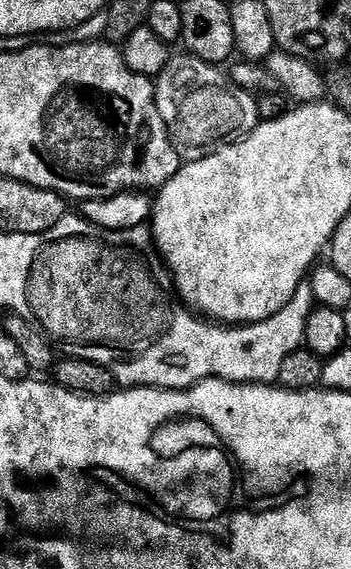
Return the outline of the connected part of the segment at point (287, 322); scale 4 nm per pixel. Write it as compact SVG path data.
M69 212L53 226L51 236L47 238L51 244L43 246L43 250L47 250L49 256L47 268L51 268L51 274L55 276L51 288L57 290L57 306L33 306L32 317L50 339L62 338L65 342L78 342L81 346L118 350L121 359L115 370L118 375L125 374L129 381L126 383L186 390L212 375L242 384L273 384L279 379L283 360L287 360L291 352L302 349L307 320L315 308L312 285L303 284L285 306L280 306L261 322L218 324L198 316L184 301L165 291L168 286L170 289L171 275L164 261L158 257L155 235L148 225L132 226L126 230L105 230L87 222L80 213Z

